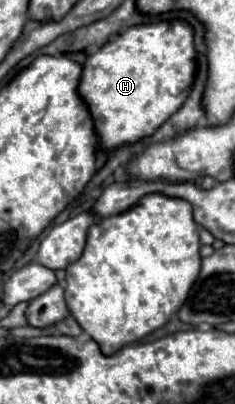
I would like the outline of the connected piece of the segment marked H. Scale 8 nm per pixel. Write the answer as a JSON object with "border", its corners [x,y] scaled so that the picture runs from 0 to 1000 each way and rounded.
{"border":[[[779,47],[566,62],[370,141],[336,230],[404,295],[438,374],[634,339],[779,260],[830,200],[830,141],[821,67]]]}

